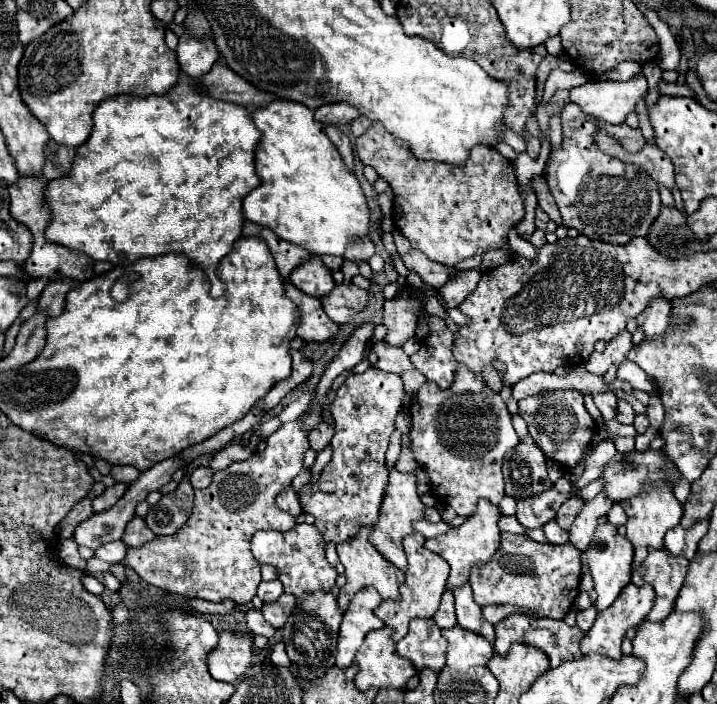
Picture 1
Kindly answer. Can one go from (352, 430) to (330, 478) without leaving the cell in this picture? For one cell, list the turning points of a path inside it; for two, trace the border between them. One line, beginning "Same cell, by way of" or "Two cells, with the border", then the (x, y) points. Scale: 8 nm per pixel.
Same cell, by way of (338, 453)

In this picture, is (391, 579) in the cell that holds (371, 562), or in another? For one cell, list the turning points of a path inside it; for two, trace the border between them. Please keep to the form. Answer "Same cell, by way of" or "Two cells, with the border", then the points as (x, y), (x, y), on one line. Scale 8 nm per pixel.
Same cell, by way of (390, 585)

